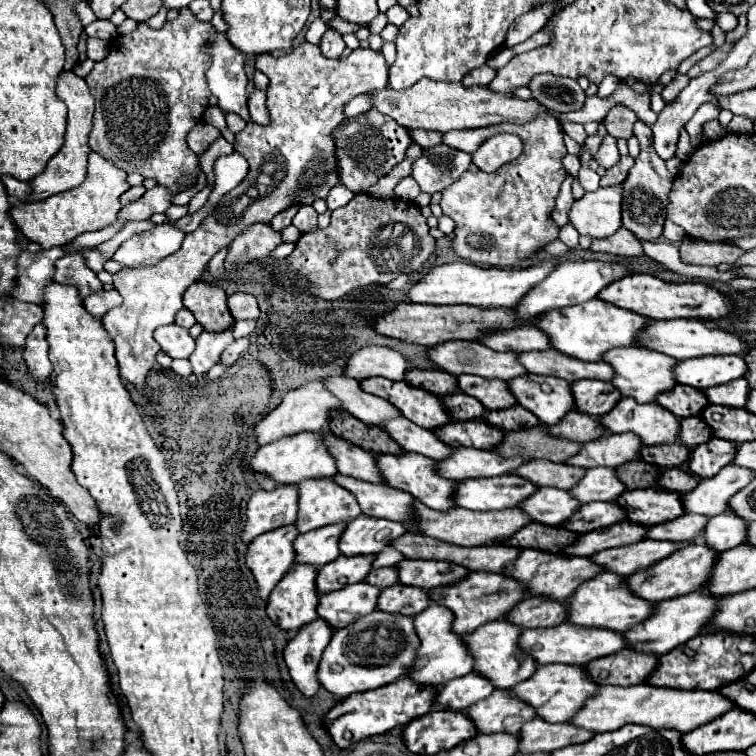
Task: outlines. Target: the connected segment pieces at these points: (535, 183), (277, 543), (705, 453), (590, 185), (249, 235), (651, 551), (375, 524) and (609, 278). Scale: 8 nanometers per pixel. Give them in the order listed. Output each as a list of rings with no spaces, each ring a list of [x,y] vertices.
[[[541,112],[535,116],[535,120],[529,120],[529,124],[495,124],[491,128],[451,130],[443,134],[442,142],[473,154],[489,136],[499,132],[521,136],[521,158],[505,164],[493,174],[465,172],[459,180],[443,190],[441,208],[443,214],[455,220],[453,250],[461,258],[471,260],[473,264],[509,268],[517,266],[519,260],[529,258],[559,234],[559,226],[551,220],[551,210],[555,208],[559,186],[567,178],[567,172],[561,164],[567,150],[561,124],[551,112]]]
[[[289,524],[261,534],[249,544],[247,566],[255,574],[261,598],[267,598],[277,582],[295,564],[293,542],[297,536],[299,530],[295,528],[295,524]]]
[[[711,438],[707,444],[699,444],[691,450],[689,472],[699,478],[711,478],[715,476],[715,472],[735,460],[735,452],[737,446],[733,442]]]
[[[583,146],[583,154],[581,154],[581,170],[579,170],[579,182],[583,186],[585,192],[595,192],[599,188],[599,174],[593,172],[589,168],[589,162],[591,162],[591,152],[587,146]]]
[[[251,224],[245,232],[241,232],[229,248],[225,258],[225,268],[233,264],[245,264],[251,260],[259,260],[269,256],[281,244],[281,232],[273,230],[271,224]]]
[[[645,538],[637,544],[597,552],[591,556],[591,560],[607,568],[609,572],[631,576],[633,572],[647,570],[649,566],[657,564],[657,560],[663,560],[677,550],[679,546],[675,542],[663,542],[663,540],[657,542],[651,538]]]
[[[359,516],[359,520],[351,520],[351,524],[347,524],[339,548],[345,556],[379,554],[391,540],[403,536],[405,532],[405,526],[399,522]]]
[[[581,260],[581,262],[561,262],[545,280],[543,284],[539,284],[537,288],[533,288],[523,302],[515,308],[519,310],[519,316],[529,318],[529,316],[537,316],[543,314],[547,310],[555,310],[555,308],[565,308],[565,306],[573,306],[573,304],[581,304],[581,302],[589,302],[593,298],[599,296],[599,292],[603,288],[607,288],[611,282],[621,280],[625,276],[629,276],[629,268],[625,264],[617,264],[617,262],[601,262],[601,260]]]

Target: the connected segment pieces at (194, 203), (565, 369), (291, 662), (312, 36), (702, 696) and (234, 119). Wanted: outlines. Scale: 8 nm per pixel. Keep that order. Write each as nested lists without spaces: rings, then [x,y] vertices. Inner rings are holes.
[[[205,184],[205,188],[203,190],[199,190],[193,198],[191,198],[191,202],[189,202],[189,212],[195,212],[199,206],[203,206],[205,202],[207,202],[207,196],[209,196],[212,188]]]
[[[543,350],[543,352],[523,352],[519,354],[519,362],[533,374],[545,374],[545,376],[557,376],[567,382],[593,378],[593,380],[607,380],[611,382],[615,376],[615,370],[611,364],[599,360],[599,362],[583,362],[579,358],[569,358],[563,352],[557,350]]]
[[[317,618],[311,624],[305,624],[297,636],[289,640],[289,646],[283,652],[291,680],[305,696],[313,696],[321,686],[317,668],[333,632],[335,628],[331,628],[331,624]]]
[[[317,18],[317,20],[315,20],[315,22],[311,22],[311,26],[307,28],[305,40],[317,46],[317,44],[319,44],[319,40],[321,40],[321,36],[325,34],[325,30],[327,30],[327,24],[325,24],[321,18]]]
[[[651,684],[635,686],[601,686],[599,692],[587,700],[583,710],[571,720],[581,728],[587,728],[595,734],[617,730],[625,724],[641,724],[649,728],[675,728],[679,732],[691,732],[701,724],[715,720],[735,708],[733,700],[727,700],[721,692],[715,690],[679,690],[679,688],[659,688]]]
[[[227,112],[227,114],[225,114],[225,120],[227,120],[227,128],[229,128],[233,134],[241,132],[241,130],[245,128],[245,124],[247,124],[241,116],[237,116],[237,114],[233,114],[233,112]]]

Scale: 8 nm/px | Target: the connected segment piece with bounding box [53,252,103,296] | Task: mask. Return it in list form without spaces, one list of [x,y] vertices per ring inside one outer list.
[[[71,252],[69,256],[63,256],[55,262],[53,280],[59,284],[77,286],[81,296],[89,296],[93,292],[103,290],[103,284],[97,278],[97,272],[91,272],[91,268],[83,264],[83,256],[79,252]]]

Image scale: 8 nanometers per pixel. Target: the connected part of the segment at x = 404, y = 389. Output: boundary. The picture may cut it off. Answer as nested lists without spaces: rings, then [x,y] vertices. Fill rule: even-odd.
[[[365,378],[361,388],[373,396],[391,402],[403,412],[407,420],[415,422],[421,428],[437,430],[451,422],[451,416],[447,416],[447,410],[443,408],[439,396],[415,388],[407,382],[391,382],[387,378]]]

